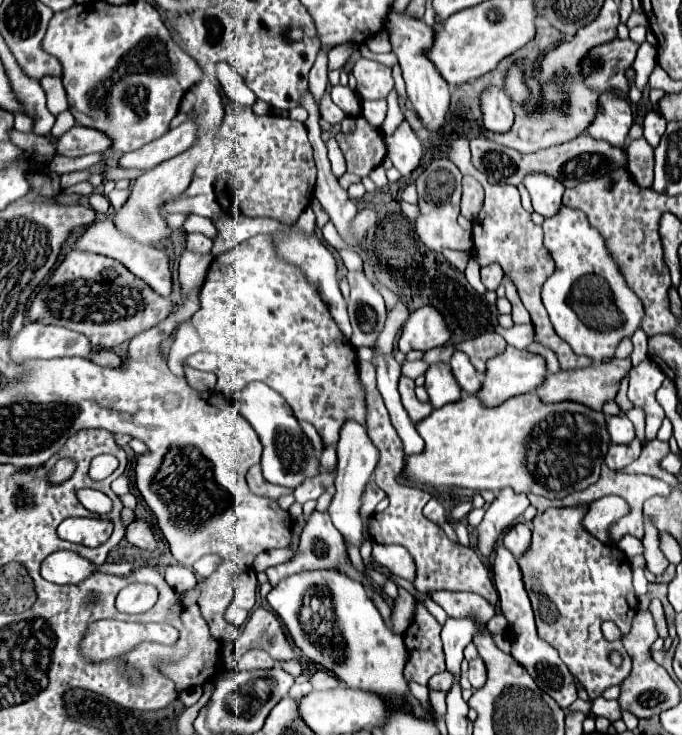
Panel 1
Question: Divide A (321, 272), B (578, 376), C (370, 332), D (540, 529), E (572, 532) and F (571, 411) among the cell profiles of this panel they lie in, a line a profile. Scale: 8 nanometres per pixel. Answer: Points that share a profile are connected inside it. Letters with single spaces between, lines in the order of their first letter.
A
B
C
D E
F

